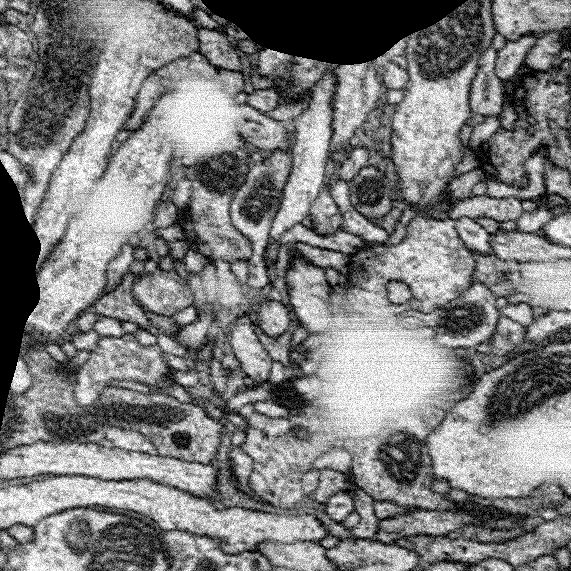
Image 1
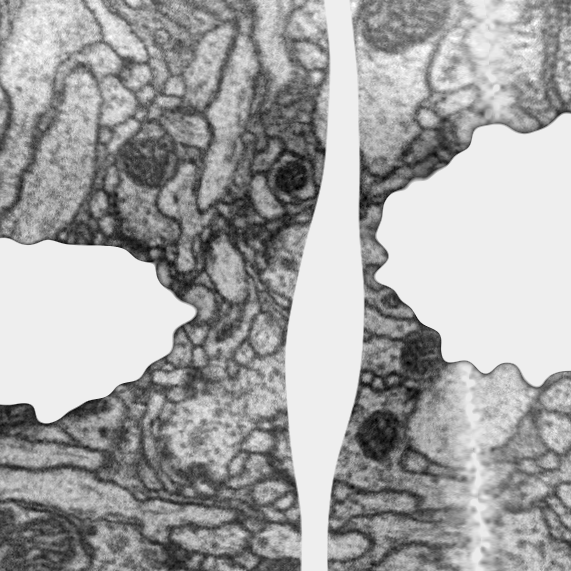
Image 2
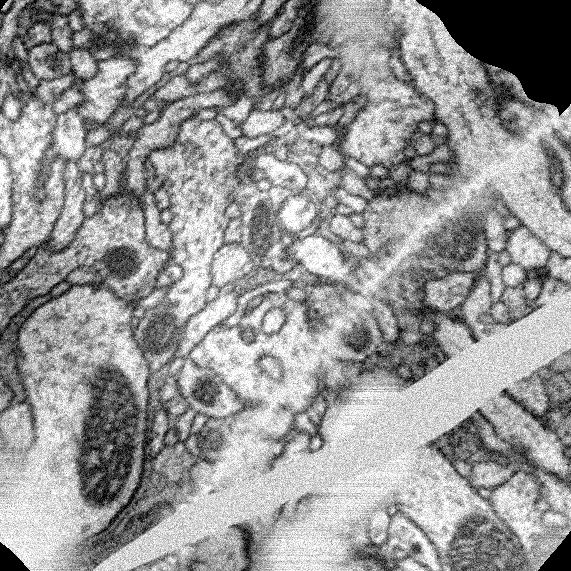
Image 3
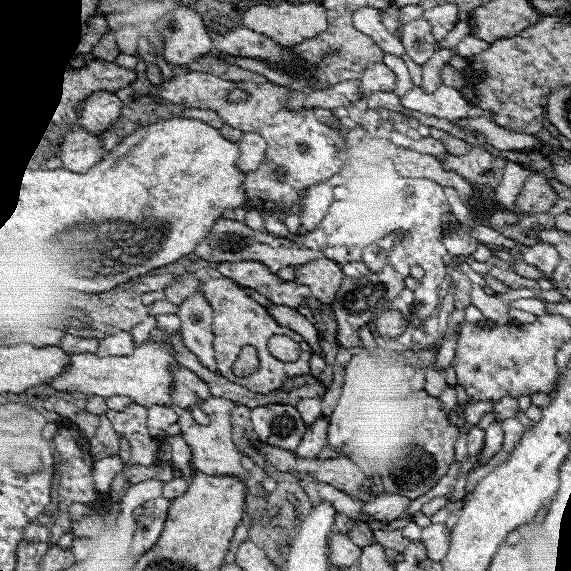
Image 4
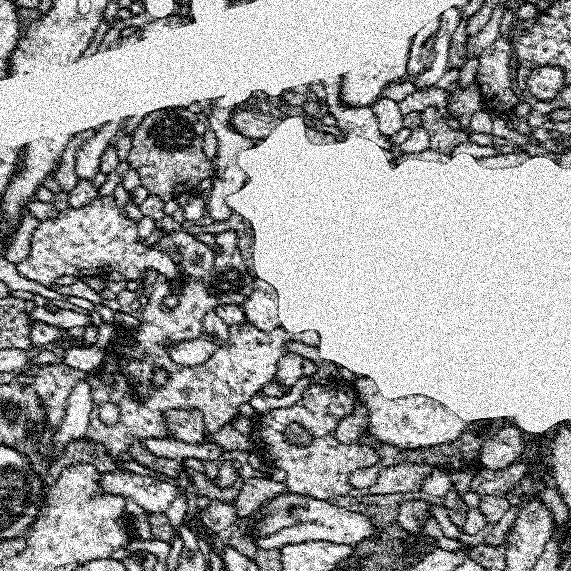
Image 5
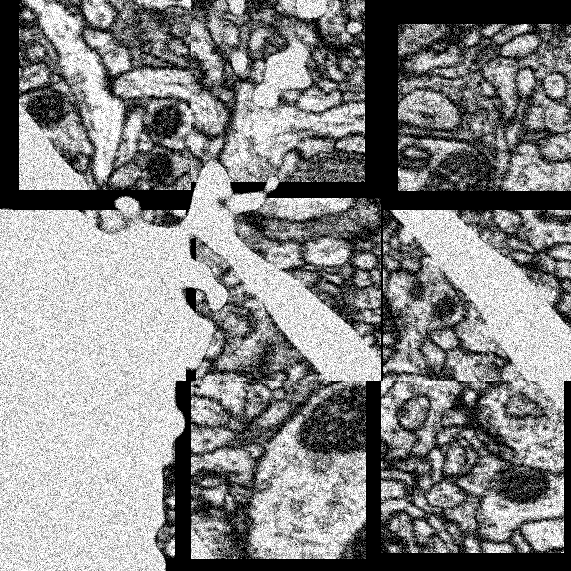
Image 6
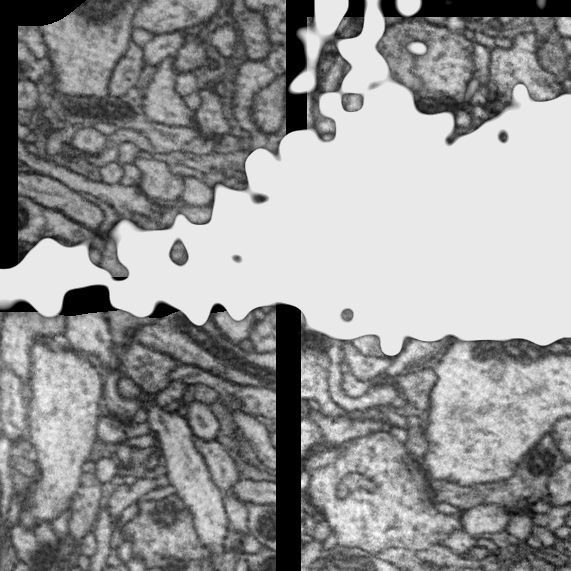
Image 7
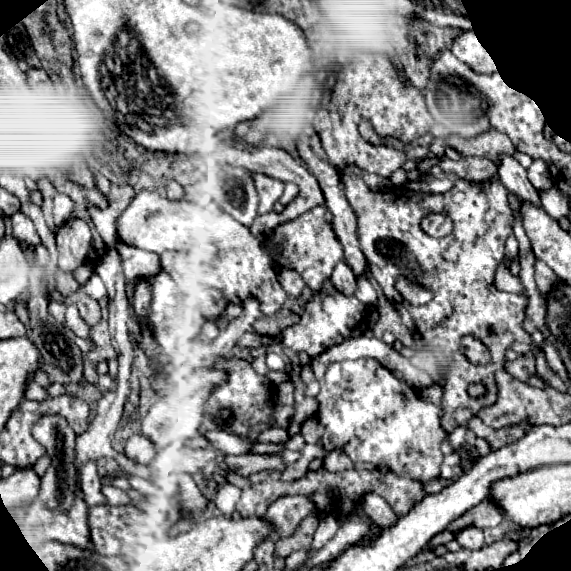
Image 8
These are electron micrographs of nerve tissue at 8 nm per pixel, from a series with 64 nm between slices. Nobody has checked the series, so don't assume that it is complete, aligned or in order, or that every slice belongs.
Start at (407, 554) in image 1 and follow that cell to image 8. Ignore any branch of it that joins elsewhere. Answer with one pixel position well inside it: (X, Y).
(515, 179)

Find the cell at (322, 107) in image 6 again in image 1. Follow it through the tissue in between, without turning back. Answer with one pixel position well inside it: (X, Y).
(500, 209)

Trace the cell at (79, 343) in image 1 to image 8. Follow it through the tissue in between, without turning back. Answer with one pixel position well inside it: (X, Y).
(371, 415)

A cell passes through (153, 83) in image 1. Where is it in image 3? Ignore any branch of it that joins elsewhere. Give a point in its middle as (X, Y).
(566, 270)

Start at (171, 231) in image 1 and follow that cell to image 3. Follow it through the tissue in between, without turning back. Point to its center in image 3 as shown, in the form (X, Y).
(417, 182)

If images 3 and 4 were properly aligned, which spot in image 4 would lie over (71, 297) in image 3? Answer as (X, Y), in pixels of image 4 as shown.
(227, 144)

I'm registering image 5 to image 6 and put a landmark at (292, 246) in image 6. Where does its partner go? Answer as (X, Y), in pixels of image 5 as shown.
(399, 468)

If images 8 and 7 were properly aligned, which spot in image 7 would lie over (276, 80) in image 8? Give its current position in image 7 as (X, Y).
(456, 433)

